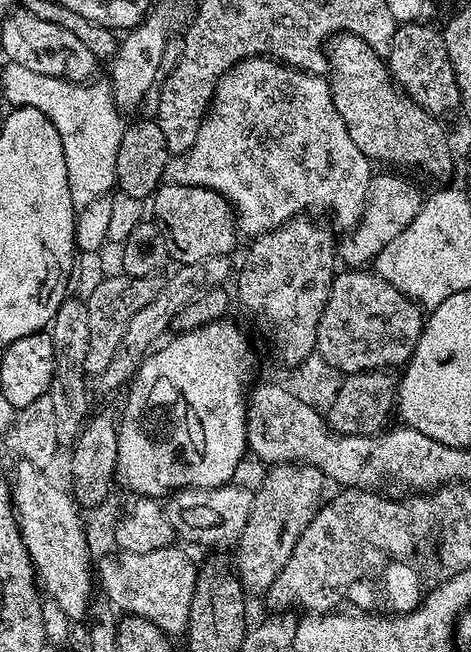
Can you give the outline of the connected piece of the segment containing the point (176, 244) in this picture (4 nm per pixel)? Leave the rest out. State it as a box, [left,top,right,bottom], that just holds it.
[150,182,238,265]

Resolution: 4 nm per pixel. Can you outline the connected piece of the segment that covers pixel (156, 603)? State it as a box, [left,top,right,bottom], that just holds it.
[98,546,198,633]

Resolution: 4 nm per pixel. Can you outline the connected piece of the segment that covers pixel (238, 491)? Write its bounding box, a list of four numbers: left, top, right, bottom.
[163,482,255,546]

